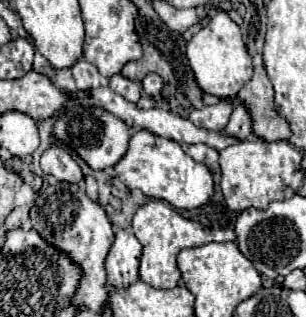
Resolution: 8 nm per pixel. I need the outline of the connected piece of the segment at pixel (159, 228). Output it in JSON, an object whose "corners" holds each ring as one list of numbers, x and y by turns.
{"corners":[[151,200,151,202,143,204,135,212,131,228,133,228,133,234,137,236,137,240,143,244,139,276,143,282,147,282,153,288,175,288,181,280,181,272,177,268,179,250,205,244,205,226,183,218,181,214,177,214,171,206,167,206,161,200]]}

